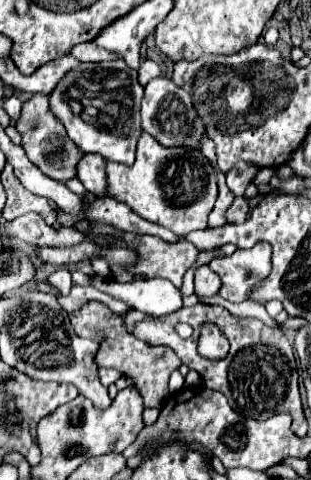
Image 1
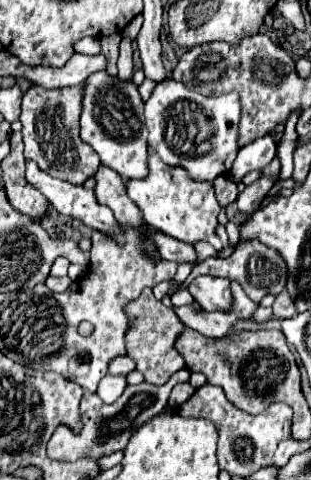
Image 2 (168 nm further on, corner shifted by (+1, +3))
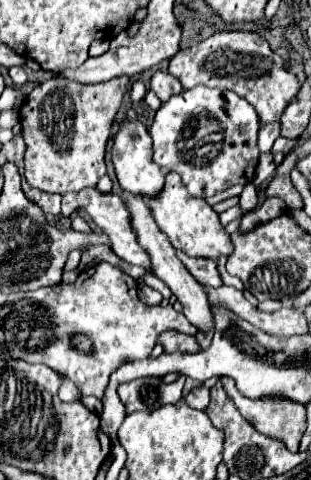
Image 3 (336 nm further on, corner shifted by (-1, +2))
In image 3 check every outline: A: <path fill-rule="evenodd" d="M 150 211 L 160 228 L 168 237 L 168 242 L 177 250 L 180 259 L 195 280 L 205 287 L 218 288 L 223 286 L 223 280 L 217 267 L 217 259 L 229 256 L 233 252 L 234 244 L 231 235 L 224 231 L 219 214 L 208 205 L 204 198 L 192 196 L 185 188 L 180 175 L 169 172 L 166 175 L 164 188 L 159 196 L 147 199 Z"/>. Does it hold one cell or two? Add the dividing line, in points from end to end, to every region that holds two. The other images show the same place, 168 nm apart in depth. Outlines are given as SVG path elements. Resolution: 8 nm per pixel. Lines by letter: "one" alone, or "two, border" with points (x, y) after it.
A: two, border (177, 251), (180, 250), (187, 255), (211, 258), (216, 261)

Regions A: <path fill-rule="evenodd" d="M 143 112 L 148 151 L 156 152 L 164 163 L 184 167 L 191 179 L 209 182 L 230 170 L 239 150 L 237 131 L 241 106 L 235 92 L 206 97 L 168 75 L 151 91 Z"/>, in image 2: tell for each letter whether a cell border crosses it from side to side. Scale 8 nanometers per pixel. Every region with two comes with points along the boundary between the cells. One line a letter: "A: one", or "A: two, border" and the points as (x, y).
A: one

